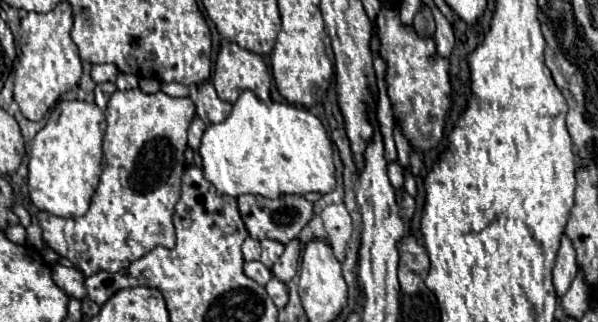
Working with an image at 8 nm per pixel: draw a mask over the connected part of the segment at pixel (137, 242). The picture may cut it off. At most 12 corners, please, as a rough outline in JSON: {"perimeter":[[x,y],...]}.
{"perimeter":[[116,90],[80,218],[38,214],[84,276],[172,248],[194,104]]}

